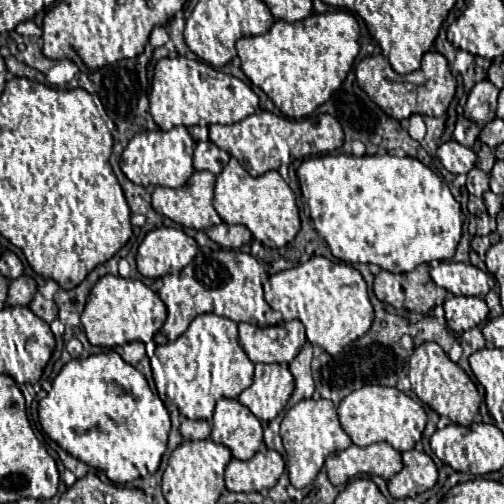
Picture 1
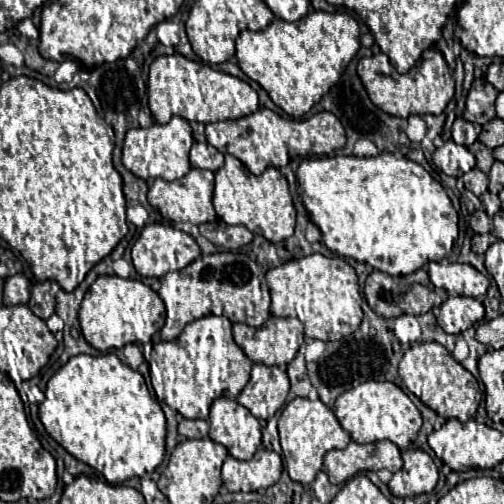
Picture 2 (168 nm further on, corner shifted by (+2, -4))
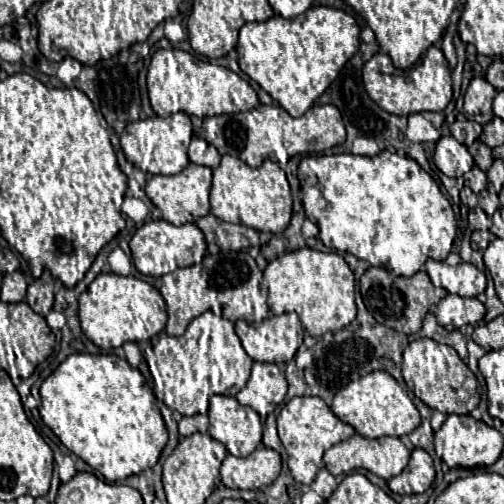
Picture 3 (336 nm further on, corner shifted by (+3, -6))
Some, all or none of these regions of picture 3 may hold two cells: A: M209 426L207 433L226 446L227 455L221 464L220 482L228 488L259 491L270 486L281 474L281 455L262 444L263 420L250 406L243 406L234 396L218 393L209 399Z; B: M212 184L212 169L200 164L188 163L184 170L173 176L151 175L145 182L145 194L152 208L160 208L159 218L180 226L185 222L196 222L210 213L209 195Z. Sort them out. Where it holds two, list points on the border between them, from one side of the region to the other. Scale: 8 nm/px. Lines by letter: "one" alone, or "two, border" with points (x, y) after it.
A: two, border (261, 444), (245, 456), (227, 453)
B: one

